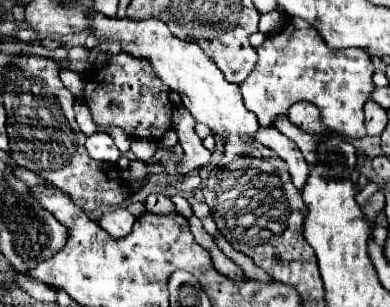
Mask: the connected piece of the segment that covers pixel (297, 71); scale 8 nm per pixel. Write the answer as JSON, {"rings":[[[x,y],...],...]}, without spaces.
{"rings":[[[291,18],[289,24],[255,48],[257,62],[255,70],[239,84],[245,106],[257,116],[261,126],[273,126],[279,116],[287,116],[295,102],[307,100],[321,110],[323,122],[341,132],[343,136],[363,138],[365,136],[365,114],[363,106],[371,100],[373,84],[373,62],[367,52],[360,48],[329,50],[319,38],[317,30],[311,30],[301,18]]]}

